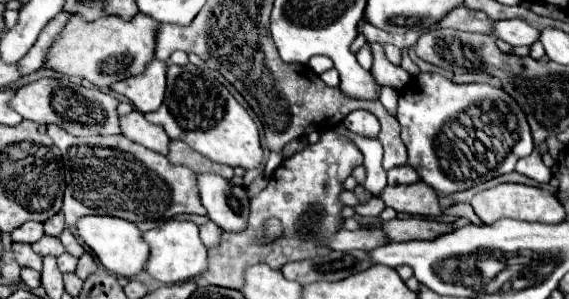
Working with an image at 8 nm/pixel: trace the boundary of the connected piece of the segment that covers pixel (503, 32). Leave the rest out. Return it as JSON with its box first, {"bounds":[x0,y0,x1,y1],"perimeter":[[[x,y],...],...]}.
{"bounds":[495,20,541,46],"perimeter":[[[499,20],[495,22],[495,36],[509,42],[511,46],[531,46],[539,40],[541,30],[533,28],[523,20]]]}

